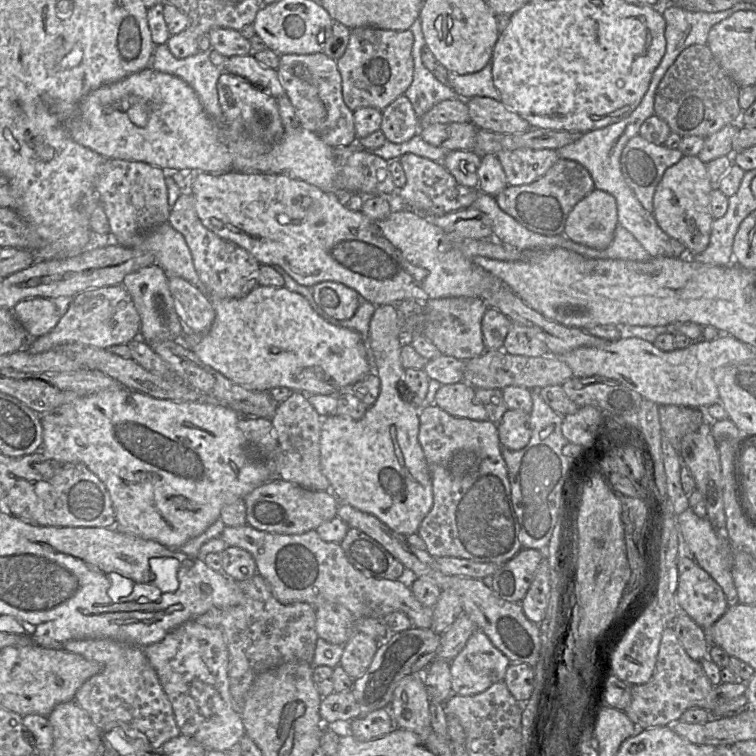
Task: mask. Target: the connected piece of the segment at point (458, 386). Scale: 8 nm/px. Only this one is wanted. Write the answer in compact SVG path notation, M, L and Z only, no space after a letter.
M466 382L442 385L435 394L434 404L455 417L488 420L485 408L475 399L475 388Z

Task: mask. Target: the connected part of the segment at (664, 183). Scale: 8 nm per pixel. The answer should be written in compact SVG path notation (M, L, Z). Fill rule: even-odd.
M683 156L666 169L653 198L652 214L659 227L670 238L681 242L689 256L700 254L707 248L714 220L710 200L715 185L710 181L706 164L697 156Z

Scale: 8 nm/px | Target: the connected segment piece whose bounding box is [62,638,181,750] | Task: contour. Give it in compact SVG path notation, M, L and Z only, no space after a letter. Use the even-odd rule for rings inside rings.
M107 638L72 639L64 642L62 648L102 666L100 672L89 678L74 697L101 731L116 732L111 729L118 727L130 739L144 735L155 750L181 734L171 703L143 648Z

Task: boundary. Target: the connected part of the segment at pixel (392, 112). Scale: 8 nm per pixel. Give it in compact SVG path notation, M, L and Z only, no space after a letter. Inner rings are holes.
M404 95L396 98L382 111L380 131L388 142L400 144L419 133L419 118Z

